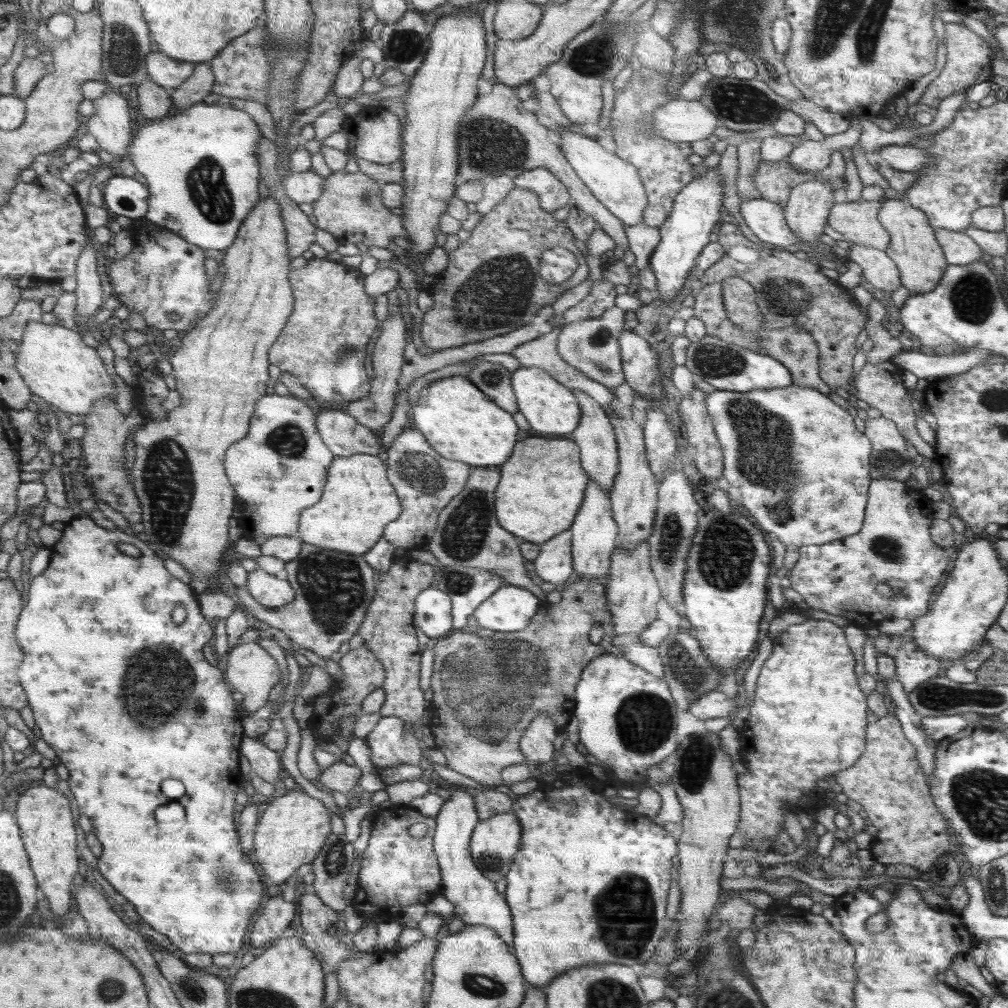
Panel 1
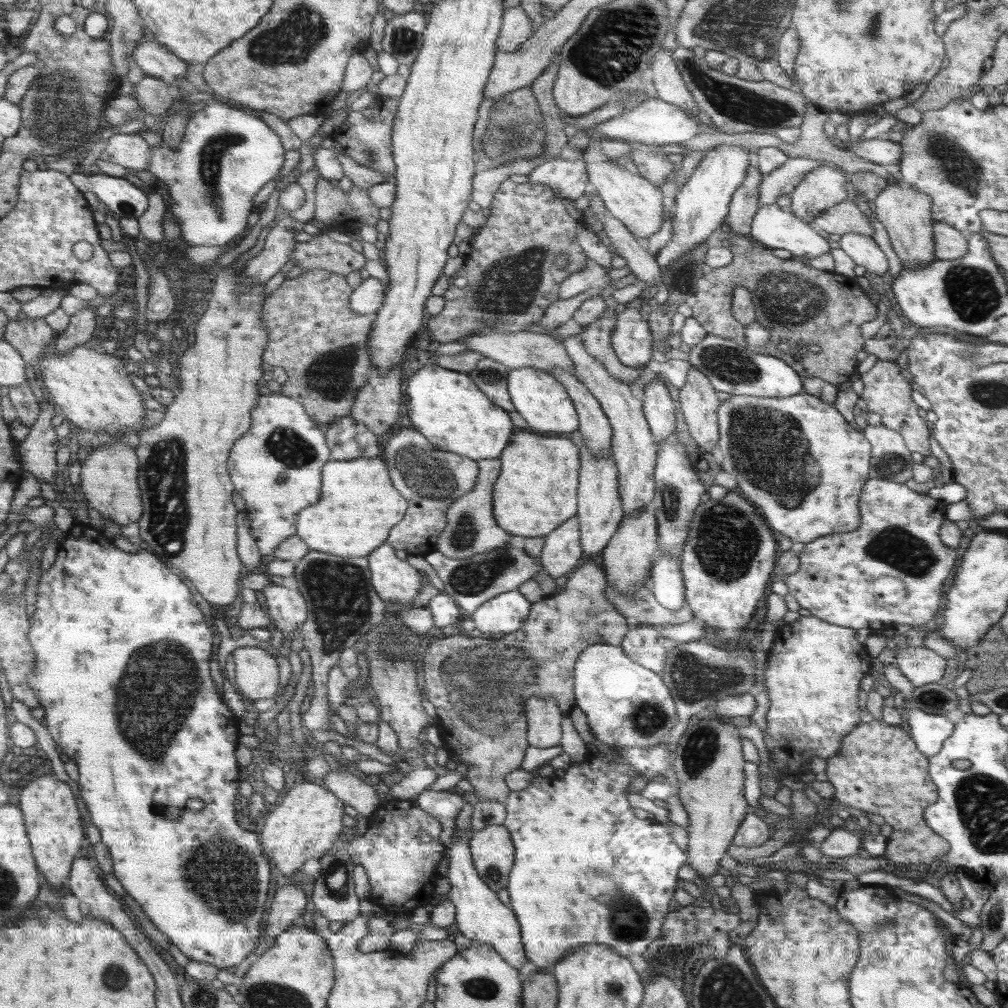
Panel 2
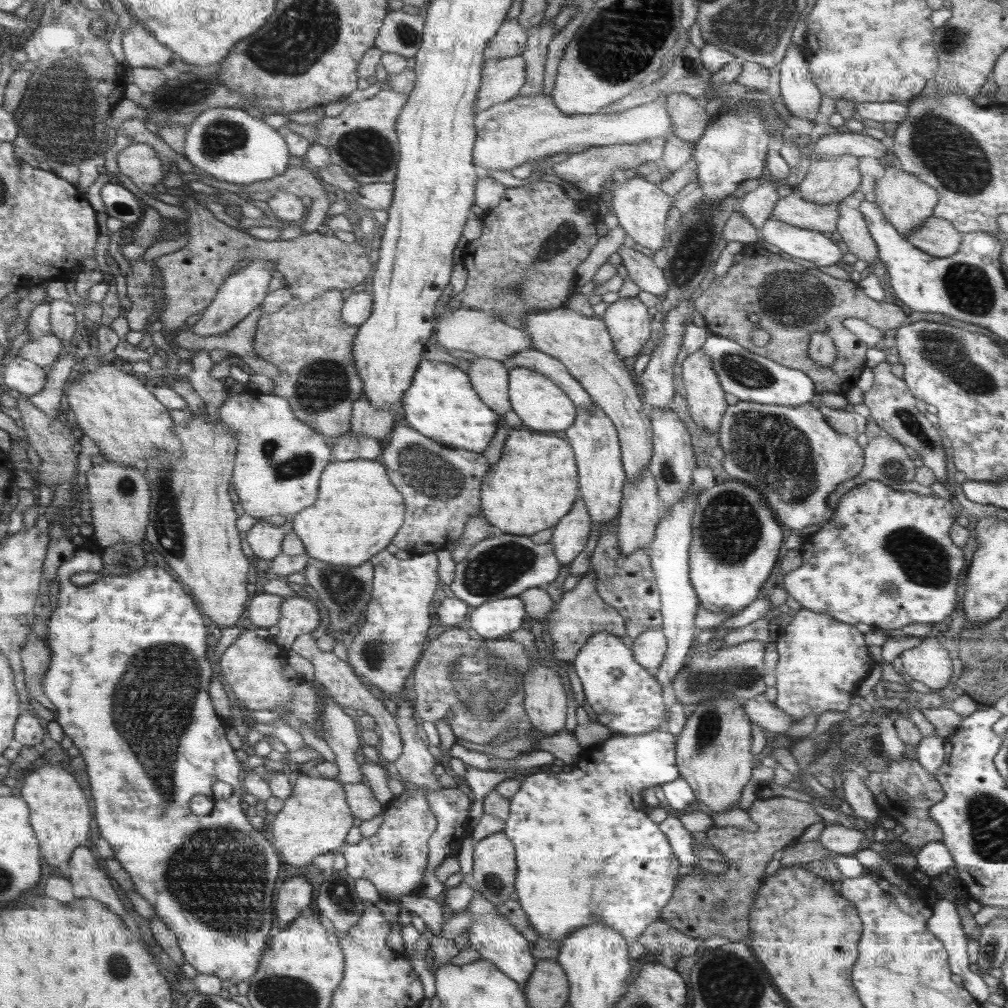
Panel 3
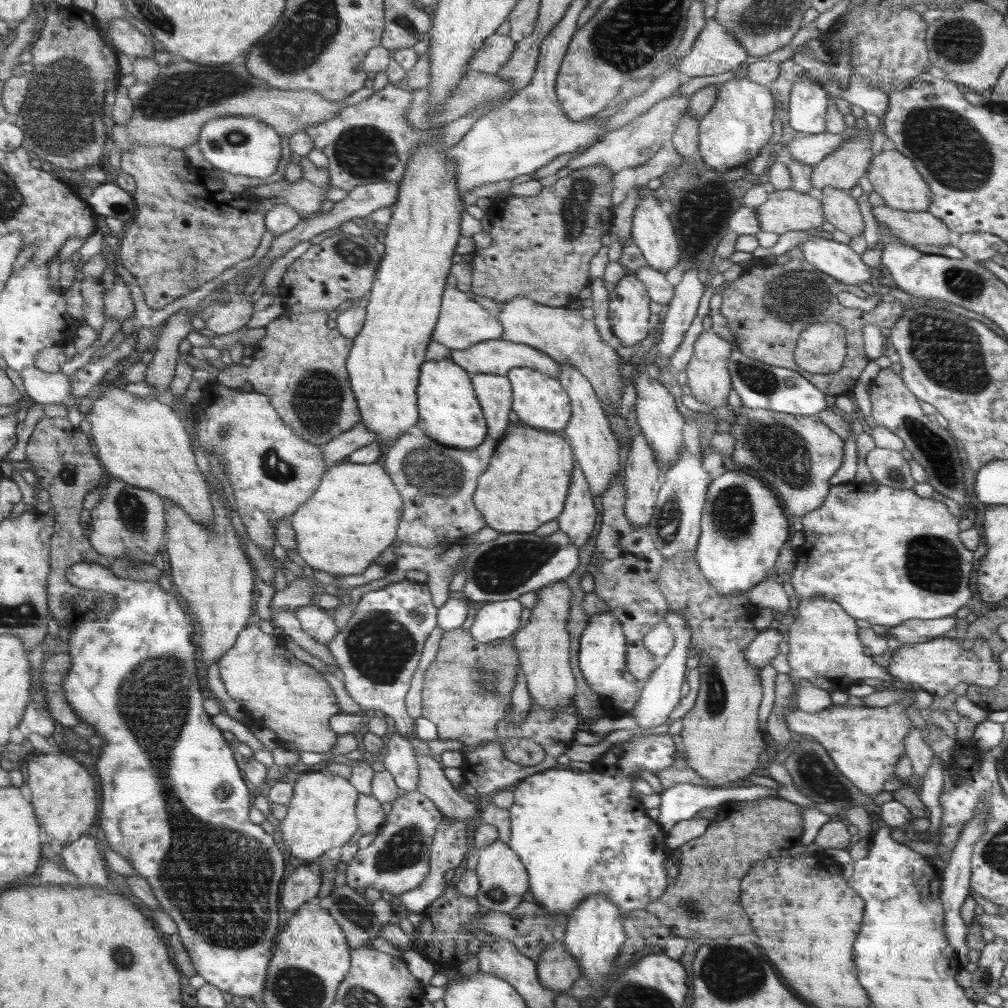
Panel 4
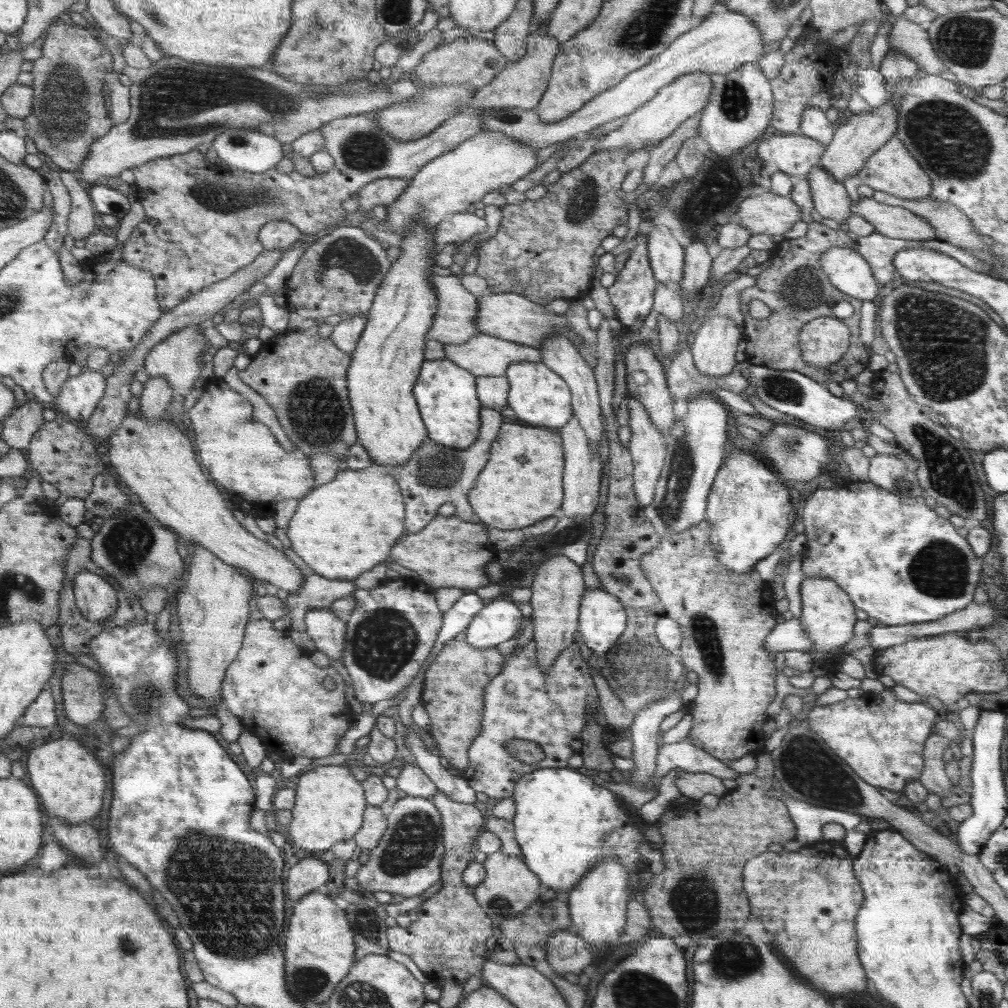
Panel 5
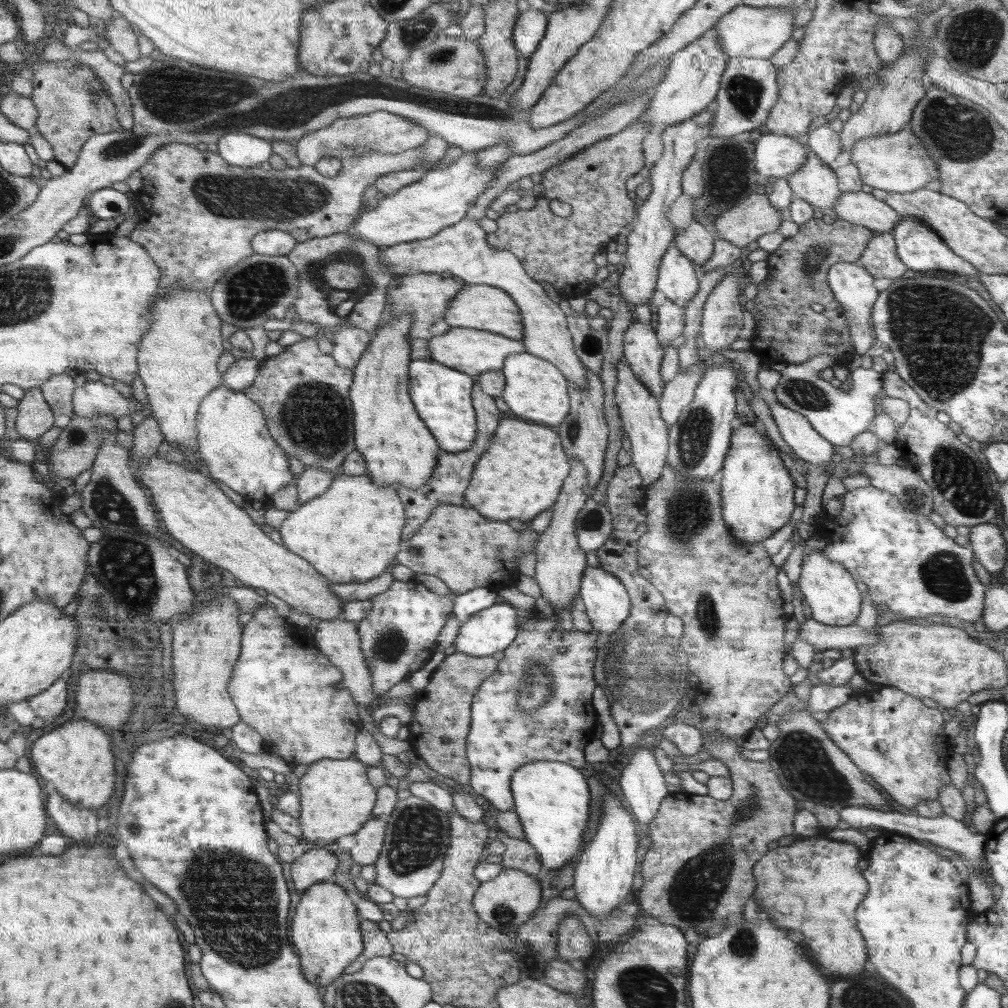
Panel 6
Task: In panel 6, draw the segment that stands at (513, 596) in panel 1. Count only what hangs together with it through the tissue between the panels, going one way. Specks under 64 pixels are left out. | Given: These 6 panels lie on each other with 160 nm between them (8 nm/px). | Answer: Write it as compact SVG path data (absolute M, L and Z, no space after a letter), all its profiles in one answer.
M499 601L462 624L453 645L458 652L470 656L491 656L508 648L516 632L520 632L516 608Z

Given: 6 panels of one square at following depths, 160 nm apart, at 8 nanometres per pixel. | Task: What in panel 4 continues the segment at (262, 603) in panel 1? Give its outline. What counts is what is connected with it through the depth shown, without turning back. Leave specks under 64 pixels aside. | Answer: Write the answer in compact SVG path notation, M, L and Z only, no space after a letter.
M316 605L301 606L294 610L302 630L320 644L328 644L339 633L331 612Z

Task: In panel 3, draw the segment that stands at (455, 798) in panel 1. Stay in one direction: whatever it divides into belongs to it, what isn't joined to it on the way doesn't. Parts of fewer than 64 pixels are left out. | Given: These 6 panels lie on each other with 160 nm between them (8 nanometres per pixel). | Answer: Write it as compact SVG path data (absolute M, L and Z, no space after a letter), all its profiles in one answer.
M474 890L472 900L466 911L472 914L475 920L467 931L471 946L479 953L481 958L493 962L504 975L514 979L522 990L527 988L527 982L536 969L532 948L525 935L520 934L499 912L497 907L477 890Z

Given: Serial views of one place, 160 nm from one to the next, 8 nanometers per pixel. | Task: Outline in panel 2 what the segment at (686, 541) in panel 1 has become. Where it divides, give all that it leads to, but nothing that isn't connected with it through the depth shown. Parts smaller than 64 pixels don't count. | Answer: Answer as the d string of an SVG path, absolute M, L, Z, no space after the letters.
M676 434L663 440L657 446L657 459L654 469L656 494L649 504L649 509L657 520L660 554L674 555L680 558L683 546L690 530L692 515L701 502L701 494L705 492L694 471L684 445L678 441Z

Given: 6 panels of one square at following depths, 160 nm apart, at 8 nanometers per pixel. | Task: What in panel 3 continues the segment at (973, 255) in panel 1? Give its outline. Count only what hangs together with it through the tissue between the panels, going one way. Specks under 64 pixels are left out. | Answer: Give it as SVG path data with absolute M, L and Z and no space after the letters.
M934 215L926 218L924 226L918 226L905 240L915 248L937 258L954 256L962 244L963 234L951 223Z

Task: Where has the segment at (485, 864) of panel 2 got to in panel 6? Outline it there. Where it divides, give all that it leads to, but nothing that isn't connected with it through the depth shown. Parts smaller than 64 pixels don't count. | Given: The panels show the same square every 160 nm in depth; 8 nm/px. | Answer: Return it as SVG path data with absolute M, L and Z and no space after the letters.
M505 867L496 878L480 884L473 898L473 906L482 922L489 923L494 929L511 935L529 921L535 910L541 907L542 890L542 879L534 878L522 870Z

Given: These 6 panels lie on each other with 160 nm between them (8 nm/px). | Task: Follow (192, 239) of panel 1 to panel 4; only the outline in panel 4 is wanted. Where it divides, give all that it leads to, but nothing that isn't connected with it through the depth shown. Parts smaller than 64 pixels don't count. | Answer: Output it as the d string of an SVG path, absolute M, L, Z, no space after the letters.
M223 116L207 122L202 128L202 136L197 142L204 158L230 174L267 178L276 172L278 162L282 158L280 136L274 127L261 119L252 116Z

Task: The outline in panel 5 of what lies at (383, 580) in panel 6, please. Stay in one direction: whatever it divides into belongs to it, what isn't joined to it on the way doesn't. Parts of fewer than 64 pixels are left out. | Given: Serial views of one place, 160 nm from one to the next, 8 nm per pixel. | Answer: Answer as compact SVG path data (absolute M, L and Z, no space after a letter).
M316 573L306 576L303 588L288 592L291 628L306 631L303 618L308 611L330 608L336 600L353 595L357 589L352 581L330 580Z

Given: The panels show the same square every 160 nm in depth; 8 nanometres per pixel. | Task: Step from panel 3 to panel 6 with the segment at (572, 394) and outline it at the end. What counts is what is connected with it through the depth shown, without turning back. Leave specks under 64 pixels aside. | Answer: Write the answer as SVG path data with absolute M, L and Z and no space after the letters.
M452 327L447 333L429 338L428 351L430 359L454 370L465 371L466 374L478 376L486 370L502 370L506 360L514 354L526 352L525 343L518 339L506 338L487 330L476 330Z

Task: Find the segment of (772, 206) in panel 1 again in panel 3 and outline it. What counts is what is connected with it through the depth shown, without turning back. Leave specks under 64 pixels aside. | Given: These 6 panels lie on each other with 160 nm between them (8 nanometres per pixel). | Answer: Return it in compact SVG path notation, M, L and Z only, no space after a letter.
M768 218L758 230L758 238L792 257L812 262L817 267L842 265L844 252L837 241L816 230L802 229Z

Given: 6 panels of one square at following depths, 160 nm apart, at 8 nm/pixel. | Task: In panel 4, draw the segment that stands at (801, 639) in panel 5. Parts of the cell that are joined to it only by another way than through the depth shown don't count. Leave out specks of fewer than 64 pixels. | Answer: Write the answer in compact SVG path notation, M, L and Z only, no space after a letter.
M769 628L760 630L756 638L743 650L746 660L753 667L762 669L771 664L771 660L779 654L778 646L782 640L780 630Z

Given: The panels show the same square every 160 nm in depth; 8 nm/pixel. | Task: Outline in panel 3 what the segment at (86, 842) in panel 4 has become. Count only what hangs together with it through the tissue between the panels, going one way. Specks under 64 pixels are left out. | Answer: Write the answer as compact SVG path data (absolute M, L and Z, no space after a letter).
M78 846L78 850L74 850L68 860L68 872L76 898L95 898L100 902L106 902L111 911L118 912L122 916L126 914L124 903L118 900L102 861L94 858L90 848Z

